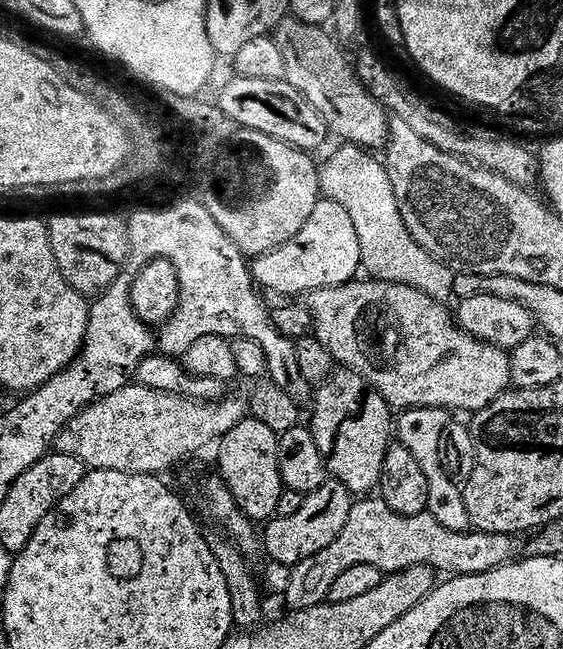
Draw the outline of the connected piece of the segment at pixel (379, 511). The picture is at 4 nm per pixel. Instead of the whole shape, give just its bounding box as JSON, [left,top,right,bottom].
[284,498,521,612]

